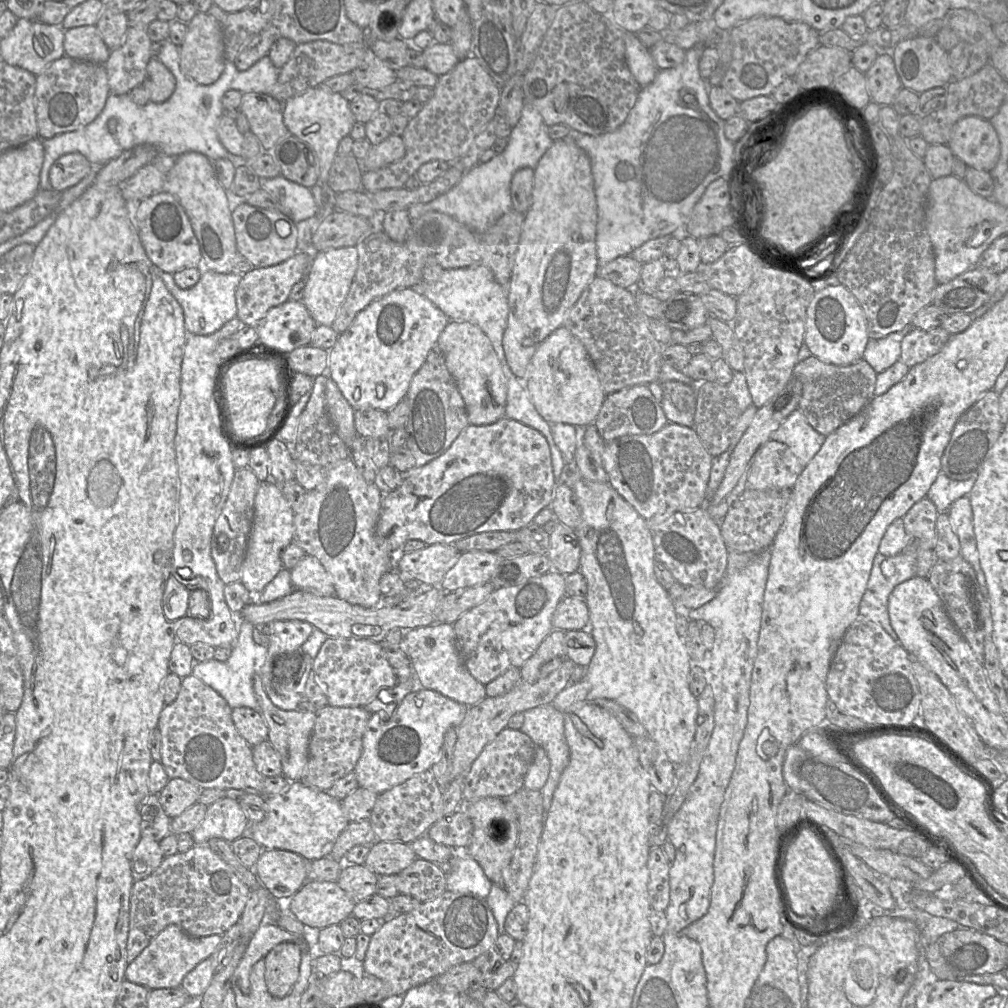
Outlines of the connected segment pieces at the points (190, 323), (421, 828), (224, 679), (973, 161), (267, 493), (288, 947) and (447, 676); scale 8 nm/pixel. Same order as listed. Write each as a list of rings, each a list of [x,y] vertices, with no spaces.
[[[204,270],[199,281],[189,289],[179,288],[173,274],[160,272],[166,288],[183,309],[184,324],[188,335],[210,335],[237,316],[235,292],[241,275],[216,273]]]
[[[429,769],[380,794],[369,821],[379,842],[410,844],[443,817],[443,788]]]
[[[239,620],[239,635],[232,646],[231,655],[226,661],[221,662],[212,658],[193,665],[192,675],[218,692],[231,709],[248,707],[260,711],[253,689],[253,678],[255,673],[259,673],[262,666],[262,653],[260,653],[260,647],[254,642],[253,630],[254,625],[252,623]]]
[[[967,116],[958,120],[952,127],[947,145],[955,158],[978,170],[992,170],[1000,157],[1000,141],[996,130],[989,120],[978,116]]]
[[[273,480],[260,482],[254,500],[254,518],[248,538],[240,582],[250,594],[260,594],[265,586],[283,569],[281,552],[293,542],[294,511]]]
[[[283,942],[264,957],[264,979],[270,995],[282,998],[294,987],[299,978],[301,951],[293,942]]]
[[[433,623],[405,632],[408,657],[420,688],[434,690],[460,704],[473,706],[486,697],[485,685],[467,670],[456,646],[453,624]]]

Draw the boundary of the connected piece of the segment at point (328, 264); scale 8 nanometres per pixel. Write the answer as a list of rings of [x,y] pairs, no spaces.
[[[355,246],[330,249],[315,253],[307,271],[302,302],[317,326],[331,326],[337,317],[351,287],[358,267],[358,252]]]

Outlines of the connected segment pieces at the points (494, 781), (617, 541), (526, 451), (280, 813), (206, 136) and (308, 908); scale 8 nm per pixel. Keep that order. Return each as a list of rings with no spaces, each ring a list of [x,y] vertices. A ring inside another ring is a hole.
[[[504,728],[481,751],[464,779],[463,803],[468,804],[485,797],[506,798],[524,785],[524,778],[533,762],[536,745],[519,729]]]
[[[580,479],[570,488],[575,494],[576,502],[581,511],[581,521],[579,525],[574,528],[581,548],[580,564],[577,571],[584,576],[587,583],[585,600],[588,606],[590,618],[587,629],[595,640],[596,649],[589,665],[584,668],[585,671],[582,679],[577,682],[572,682],[565,689],[559,692],[551,704],[557,710],[564,712],[567,708],[578,702],[593,702],[595,699],[612,700],[636,715],[639,722],[646,729],[647,736],[654,740],[663,749],[668,759],[674,765],[681,764],[687,759],[690,746],[694,739],[698,709],[697,698],[694,697],[689,690],[688,676],[690,672],[690,658],[685,644],[678,635],[676,629],[678,607],[670,597],[668,591],[659,584],[654,574],[655,552],[649,523],[647,520],[642,518],[609,483]]]
[[[502,417],[498,421],[487,425],[468,425],[463,429],[455,441],[451,444],[446,452],[436,459],[430,461],[422,467],[414,467],[404,474],[402,484],[385,494],[382,499],[379,519],[376,524],[375,534],[378,541],[385,547],[388,552],[395,551],[403,546],[409,540],[420,540],[431,544],[453,544],[460,539],[467,538],[471,535],[492,532],[492,531],[517,531],[532,523],[534,517],[545,507],[548,507],[553,500],[555,487],[557,485],[553,468],[551,451],[546,438],[542,433],[521,422],[507,417]]]
[[[301,780],[290,783],[282,793],[265,796],[265,811],[262,821],[250,823],[247,834],[264,849],[291,851],[311,861],[326,858],[338,836],[349,824],[341,800]]]
[[[169,40],[162,42],[156,58],[171,71],[176,79],[176,87],[170,98],[163,103],[149,102],[139,106],[128,94],[110,94],[102,112],[87,126],[43,139],[44,162],[40,172],[39,189],[53,190],[49,181],[49,171],[53,163],[65,154],[80,153],[93,166],[104,166],[124,151],[142,144],[154,146],[159,158],[177,157],[183,153],[196,152],[203,154],[211,161],[227,159],[236,168],[246,165],[240,156],[228,152],[218,138],[217,124],[225,113],[221,99],[230,90],[238,90],[243,94],[250,92],[270,94],[280,70],[273,65],[269,56],[264,56],[246,71],[239,71],[235,62],[226,62],[219,79],[210,85],[198,84],[183,74],[180,68],[180,47]],[[111,118],[117,120],[116,131],[113,133],[108,127]]]
[[[307,881],[291,897],[289,911],[301,923],[323,929],[352,915],[356,903],[336,881]]]

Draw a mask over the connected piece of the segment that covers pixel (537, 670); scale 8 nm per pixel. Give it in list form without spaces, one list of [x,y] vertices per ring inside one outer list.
[[[553,629],[534,654],[520,667],[521,681],[534,683],[548,676],[565,660],[563,647],[566,631]]]

